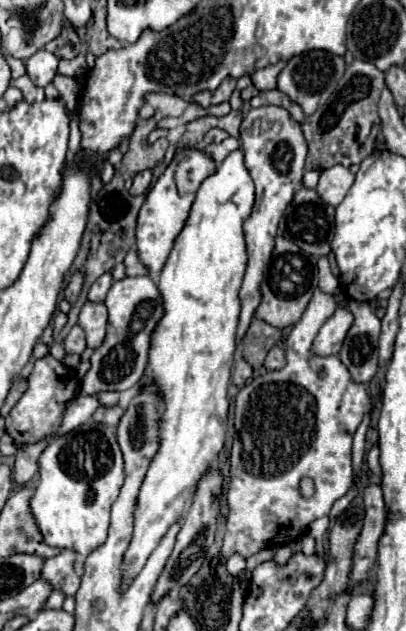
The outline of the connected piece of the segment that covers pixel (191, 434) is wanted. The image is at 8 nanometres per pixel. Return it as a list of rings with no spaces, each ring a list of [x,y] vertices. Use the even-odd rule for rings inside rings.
[[[242,149],[232,151],[218,167],[212,177],[206,177],[196,193],[188,221],[174,241],[174,247],[160,271],[158,289],[164,299],[164,317],[160,319],[148,355],[146,375],[140,383],[158,381],[160,391],[166,401],[166,411],[162,415],[162,441],[160,449],[150,463],[146,479],[142,483],[136,513],[134,513],[134,537],[124,555],[124,587],[126,589],[138,571],[144,567],[150,553],[156,549],[164,533],[174,521],[180,521],[188,499],[202,473],[216,461],[224,445],[224,425],[228,417],[226,387],[230,379],[230,369],[236,351],[236,325],[240,315],[238,289],[242,285],[246,269],[246,247],[244,247],[244,221],[252,213],[254,205],[254,185],[248,169],[244,167]]]

